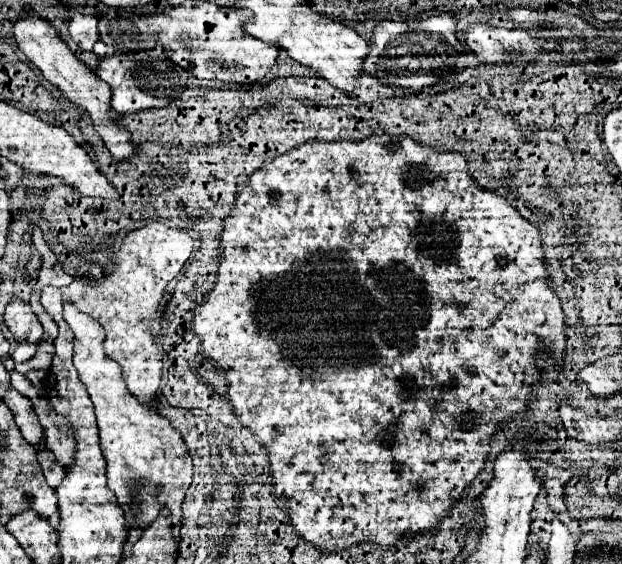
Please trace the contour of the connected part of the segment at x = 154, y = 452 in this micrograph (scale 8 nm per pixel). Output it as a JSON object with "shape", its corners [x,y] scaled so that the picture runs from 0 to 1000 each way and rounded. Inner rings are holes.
{"shape":[[[105,537],[101,562],[121,590],[117,647],[127,658],[127,672],[140,686],[143,704],[153,718],[162,796],[172,814],[172,863],[188,878],[191,892],[214,888],[217,856],[230,871],[230,878],[220,881],[223,913],[204,910],[204,920],[207,920],[204,931],[236,934],[256,913],[259,899],[268,899],[275,906],[278,931],[288,927],[291,892],[297,885],[301,863],[307,860],[307,842],[310,842],[307,807],[297,793],[291,768],[278,761],[272,746],[252,734],[248,723],[223,715],[223,707],[204,693],[195,668],[195,651],[166,626],[169,590],[166,590],[166,580],[150,562],[143,562],[140,555],[130,555],[114,537]],[[169,754],[172,754],[172,775],[169,775]],[[175,754],[178,754],[178,768],[175,768]]]}

